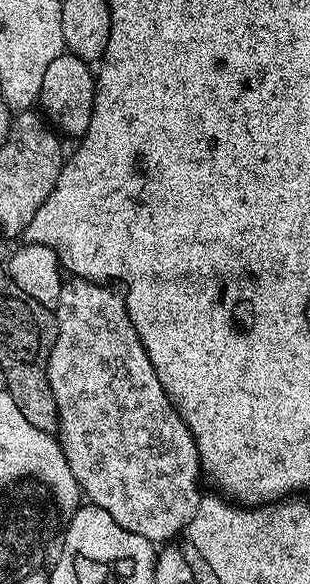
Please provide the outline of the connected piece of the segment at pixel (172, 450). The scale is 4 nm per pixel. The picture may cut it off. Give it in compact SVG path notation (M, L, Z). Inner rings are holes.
M72 277L58 293L54 308L56 340L50 353L48 376L60 418L60 448L91 506L106 509L131 535L146 537L153 545L164 545L188 528L194 513L198 513L202 498L200 454L186 421L182 421L162 389L154 365L150 365L150 357L128 316L125 296L115 295L110 288L90 279Z

